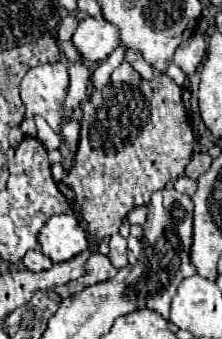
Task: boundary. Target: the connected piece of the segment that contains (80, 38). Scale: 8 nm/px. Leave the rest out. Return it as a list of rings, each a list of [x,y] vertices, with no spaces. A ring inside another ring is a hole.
[[[81,17],[71,41],[83,59],[105,61],[119,45],[119,29],[105,19]]]

